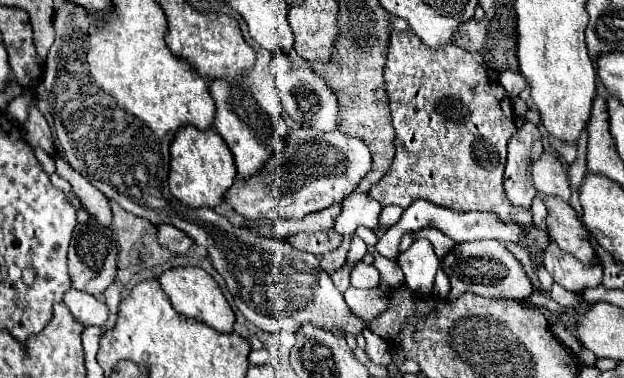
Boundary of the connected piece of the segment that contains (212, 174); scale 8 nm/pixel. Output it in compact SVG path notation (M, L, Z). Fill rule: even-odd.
M187 126L175 134L171 142L171 170L169 188L171 194L189 208L217 208L225 200L225 192L235 184L237 170L233 154L215 130L199 132Z

